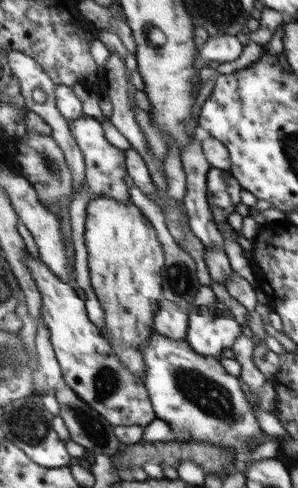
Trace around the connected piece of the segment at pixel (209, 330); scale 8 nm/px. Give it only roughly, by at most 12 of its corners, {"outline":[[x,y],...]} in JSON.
{"outline":[[190,305],[185,340],[220,358],[242,334],[228,309]]}

